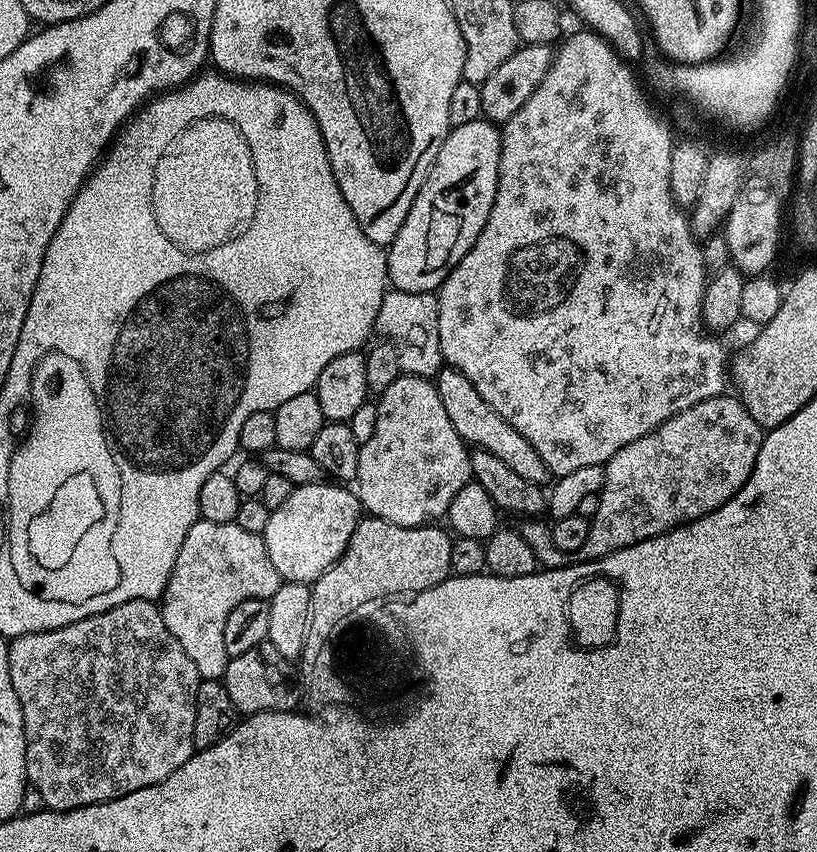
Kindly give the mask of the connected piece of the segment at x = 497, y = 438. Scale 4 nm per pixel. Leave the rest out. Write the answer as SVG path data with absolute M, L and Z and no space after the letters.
M445 366L436 373L434 383L438 398L442 398L442 407L450 417L450 426L458 430L465 445L494 454L494 458L506 462L506 466L510 466L514 474L526 478L526 482L541 486L549 483L550 473L538 450L534 450L534 446L530 446L530 442L526 442L526 438L522 438L522 434L518 434L518 430L514 430L514 426L510 426L510 422L506 422L506 418L502 418L502 414L498 414L498 410L494 410L490 402L486 402L486 398L482 398L482 394L478 394L478 390L474 390L474 382L470 382L466 374Z

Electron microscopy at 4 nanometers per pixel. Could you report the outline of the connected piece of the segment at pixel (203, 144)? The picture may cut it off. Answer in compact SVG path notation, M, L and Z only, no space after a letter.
M212 117L192 123L167 147L155 167L152 205L164 235L186 252L208 252L245 233L257 208L257 176L252 152L240 128L229 120Z

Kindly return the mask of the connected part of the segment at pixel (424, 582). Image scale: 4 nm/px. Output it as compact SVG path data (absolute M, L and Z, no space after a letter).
M371 514L365 515L358 522L358 526L354 526L354 534L350 534L350 542L346 546L346 550L310 585L312 597L310 598L306 646L302 646L302 654L298 658L298 676L304 684L308 684L312 680L316 660L320 656L320 651L326 647L329 629L336 624L336 621L342 620L341 616L348 613L349 609L356 608L357 604L363 600L371 600L372 597L397 592L400 589L412 590L414 593L425 592L453 575L450 562L453 537L443 527L441 527L442 529L436 527L440 526L407 528L398 526L394 522L386 522Z

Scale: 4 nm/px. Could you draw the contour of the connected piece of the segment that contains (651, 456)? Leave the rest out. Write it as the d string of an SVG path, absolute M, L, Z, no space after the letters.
M732 394L706 398L678 414L650 434L622 446L606 465L606 483L600 493L598 514L590 523L590 538L574 553L577 561L600 560L623 548L646 542L658 534L679 528L720 508L750 478L758 450L764 441L761 428L746 410L746 406Z

